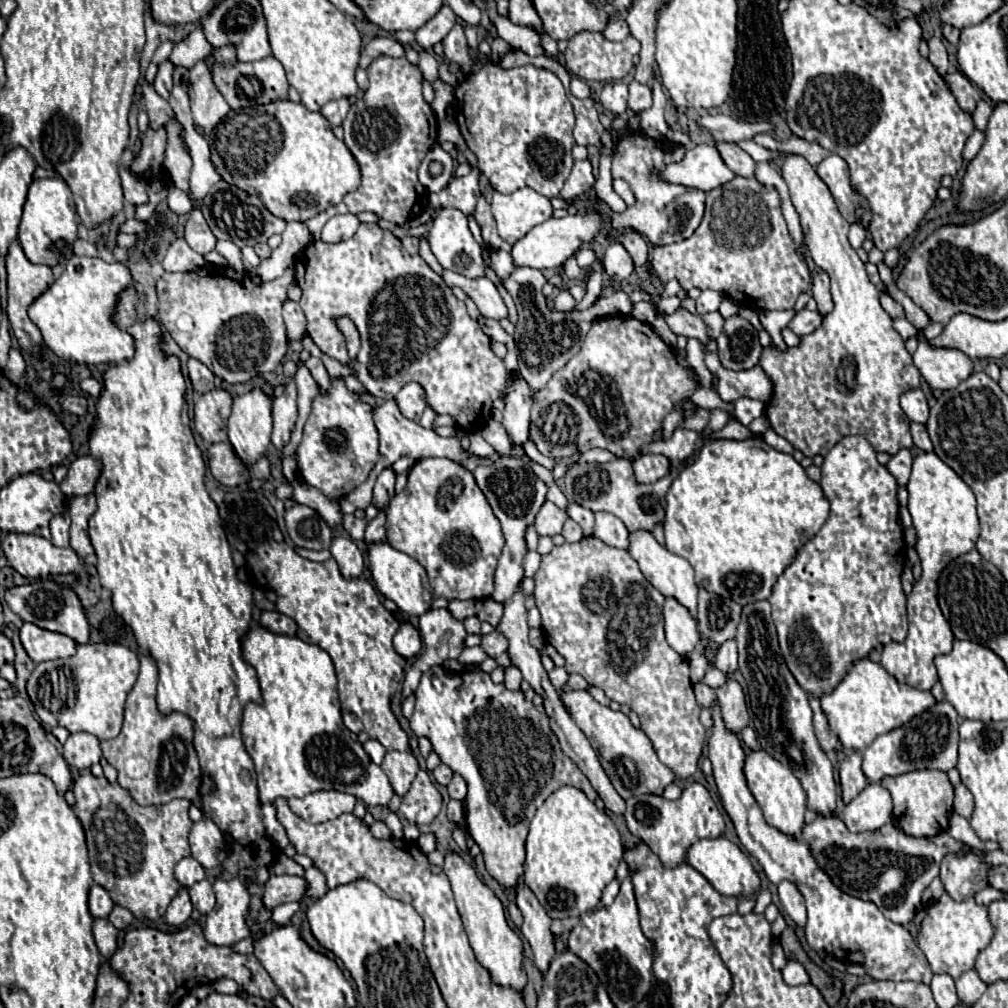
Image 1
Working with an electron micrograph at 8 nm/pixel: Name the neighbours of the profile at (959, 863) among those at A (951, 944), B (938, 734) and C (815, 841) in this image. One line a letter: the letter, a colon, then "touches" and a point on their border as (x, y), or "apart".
A: touches (957, 900)
B: apart
C: touches (949, 854)

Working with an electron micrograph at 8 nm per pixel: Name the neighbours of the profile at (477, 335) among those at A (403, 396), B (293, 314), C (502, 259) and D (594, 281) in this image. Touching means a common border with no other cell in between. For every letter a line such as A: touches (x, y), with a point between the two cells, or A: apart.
A: touches (420, 386)
B: touches (303, 315)
C: apart
D: apart

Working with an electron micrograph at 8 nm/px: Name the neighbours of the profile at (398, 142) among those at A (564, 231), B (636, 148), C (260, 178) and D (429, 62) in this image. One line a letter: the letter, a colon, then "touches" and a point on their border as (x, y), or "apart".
A: apart
B: apart
C: touches (358, 166)
D: touches (420, 72)

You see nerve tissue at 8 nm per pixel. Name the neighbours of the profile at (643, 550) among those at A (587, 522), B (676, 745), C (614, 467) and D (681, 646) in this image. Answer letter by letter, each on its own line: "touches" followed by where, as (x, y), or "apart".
A: apart
B: touches (644, 575)
C: touches (641, 528)
D: touches (682, 604)

